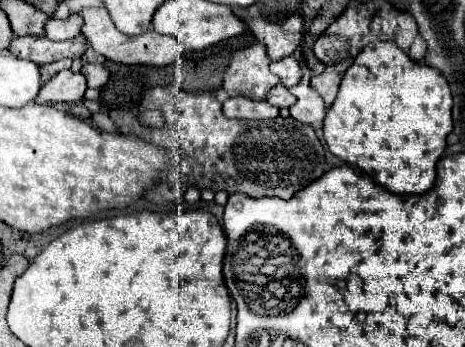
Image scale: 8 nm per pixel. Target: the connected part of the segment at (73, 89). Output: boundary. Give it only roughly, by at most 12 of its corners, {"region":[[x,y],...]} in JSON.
{"region":[[57,73],[37,103],[79,103],[87,81],[81,73]]}

